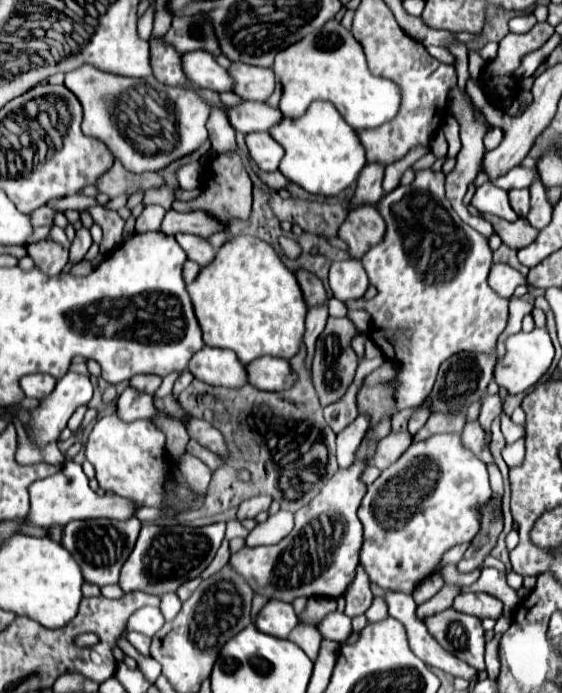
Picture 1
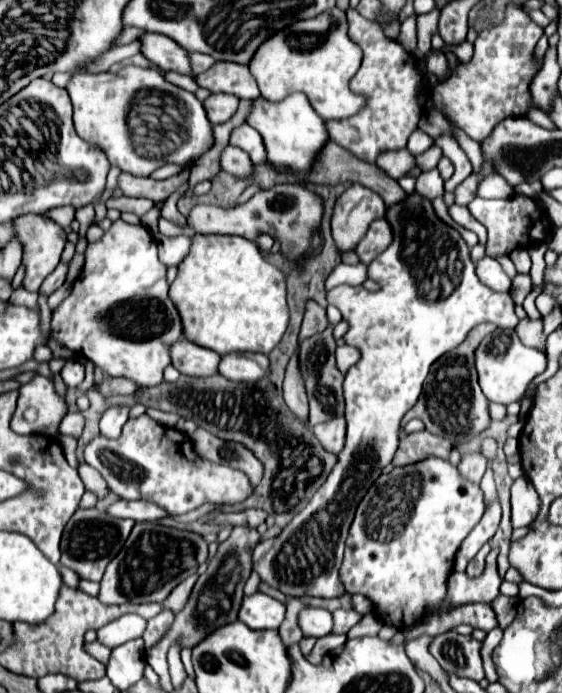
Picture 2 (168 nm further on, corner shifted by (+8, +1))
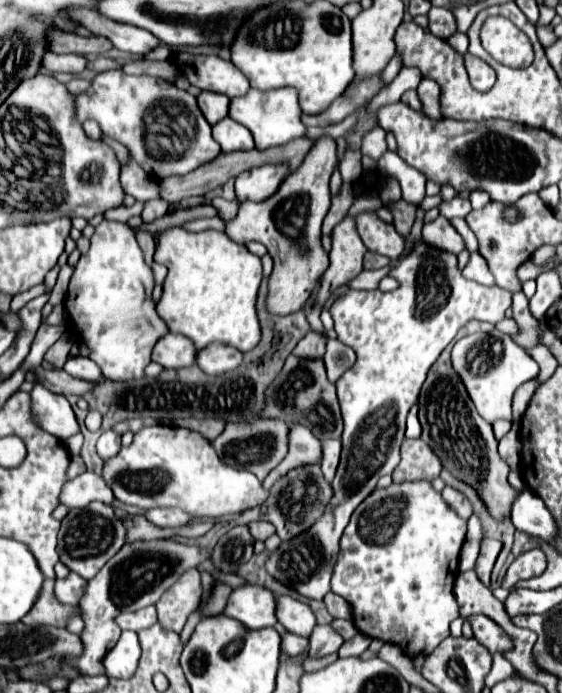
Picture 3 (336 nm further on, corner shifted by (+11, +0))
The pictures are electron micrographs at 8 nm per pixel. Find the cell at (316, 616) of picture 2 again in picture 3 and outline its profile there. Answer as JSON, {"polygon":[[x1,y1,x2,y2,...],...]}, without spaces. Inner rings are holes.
{"polygon":[[286,595,278,597,276,617,290,633,300,637,310,637,310,633,316,627,316,615,312,613,312,609,306,603]]}

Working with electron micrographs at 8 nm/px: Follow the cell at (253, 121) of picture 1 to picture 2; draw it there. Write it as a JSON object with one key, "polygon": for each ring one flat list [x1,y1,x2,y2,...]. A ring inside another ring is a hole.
{"polygon":[[211,94,203,102,203,106,205,106,207,118,211,120,211,124,223,124,237,112,239,98,237,96,227,96,227,94]]}

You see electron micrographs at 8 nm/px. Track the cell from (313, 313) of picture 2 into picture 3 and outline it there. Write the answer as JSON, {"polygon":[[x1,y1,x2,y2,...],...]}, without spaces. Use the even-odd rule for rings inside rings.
{"polygon":[[310,329,298,341,298,345,294,349,294,355,298,355,298,357,322,357,324,355,324,347,326,347,326,335]]}

